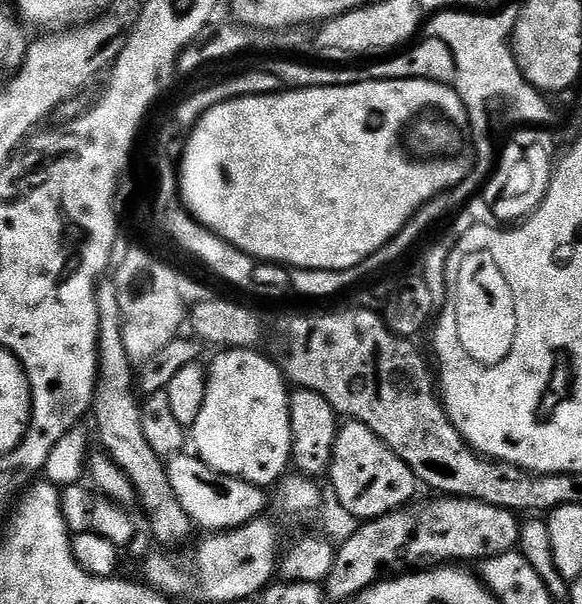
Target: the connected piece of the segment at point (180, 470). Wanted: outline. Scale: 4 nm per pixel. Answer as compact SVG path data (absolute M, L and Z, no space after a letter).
M180 454L170 457L166 461L169 482L173 486L173 492L177 494L177 500L189 514L192 525L196 529L204 528L204 533L218 534L231 532L234 528L240 528L250 520L260 519L267 508L267 492L244 480L238 480L235 476L221 474L213 470L198 455Z

